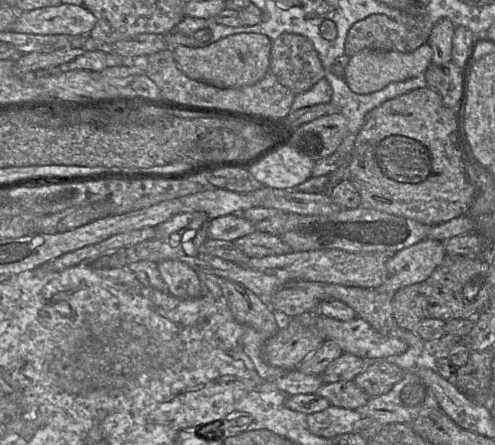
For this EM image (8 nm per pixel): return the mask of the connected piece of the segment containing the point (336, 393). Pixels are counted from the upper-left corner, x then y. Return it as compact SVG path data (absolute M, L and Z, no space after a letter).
M353 380L323 384L316 394L327 399L331 406L352 410L357 410L371 398Z

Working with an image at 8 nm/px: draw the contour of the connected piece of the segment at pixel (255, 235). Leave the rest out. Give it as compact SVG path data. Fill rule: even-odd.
M257 230L248 235L237 238L233 243L250 258L284 254L291 251L290 247L279 235L273 235Z

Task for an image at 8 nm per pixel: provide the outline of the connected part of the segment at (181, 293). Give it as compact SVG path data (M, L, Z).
M178 260L157 263L167 292L179 299L194 299L201 296L199 277L196 271Z

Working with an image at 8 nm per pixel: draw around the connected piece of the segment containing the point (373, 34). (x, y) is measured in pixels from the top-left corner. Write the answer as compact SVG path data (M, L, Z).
M373 14L352 25L345 41L345 55L364 50L408 53L428 43L430 34L406 26L384 14Z

